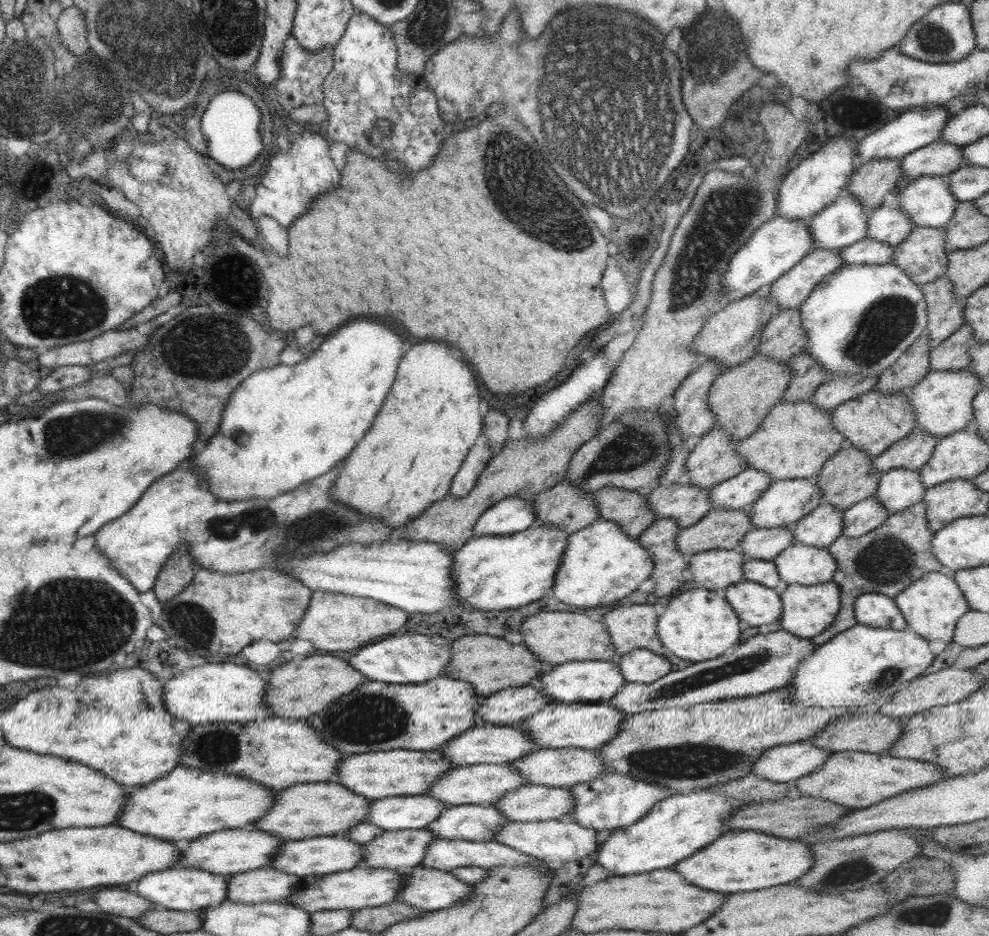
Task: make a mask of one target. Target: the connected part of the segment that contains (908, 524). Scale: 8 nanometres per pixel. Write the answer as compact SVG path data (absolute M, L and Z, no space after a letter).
M920 501L903 511L891 514L878 528L868 534L852 538L840 535L827 547L837 564L833 581L841 590L840 612L831 626L811 638L816 647L820 647L821 643L827 643L833 636L846 629L857 626L854 624L852 610L854 598L867 593L894 598L912 584L912 581L927 572L940 572L943 564L936 560L932 552L931 540L934 535L927 523L925 504Z

